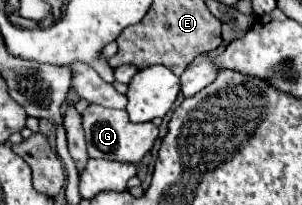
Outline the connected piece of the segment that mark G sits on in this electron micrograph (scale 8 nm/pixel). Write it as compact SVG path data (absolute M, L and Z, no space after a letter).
M89 105L83 113L83 129L87 139L87 153L99 159L113 159L125 163L139 163L141 157L153 147L159 131L153 123L131 123L127 111Z

